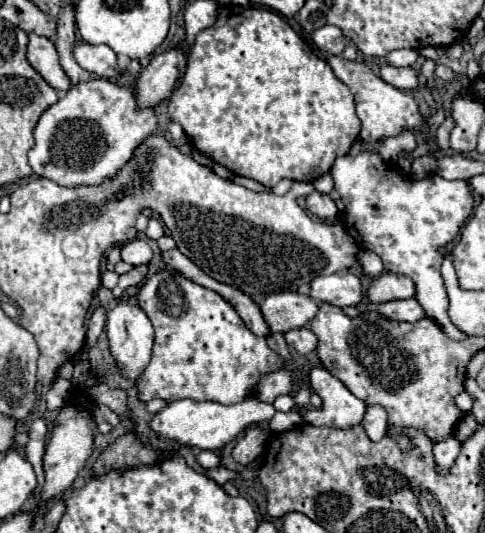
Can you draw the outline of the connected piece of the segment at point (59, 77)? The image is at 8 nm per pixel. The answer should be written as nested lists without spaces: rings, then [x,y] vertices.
[[[31,33],[29,47],[27,47],[27,59],[53,89],[67,91],[71,87],[71,79],[67,77],[67,73],[59,65],[59,55],[57,55],[55,43],[51,39]]]

